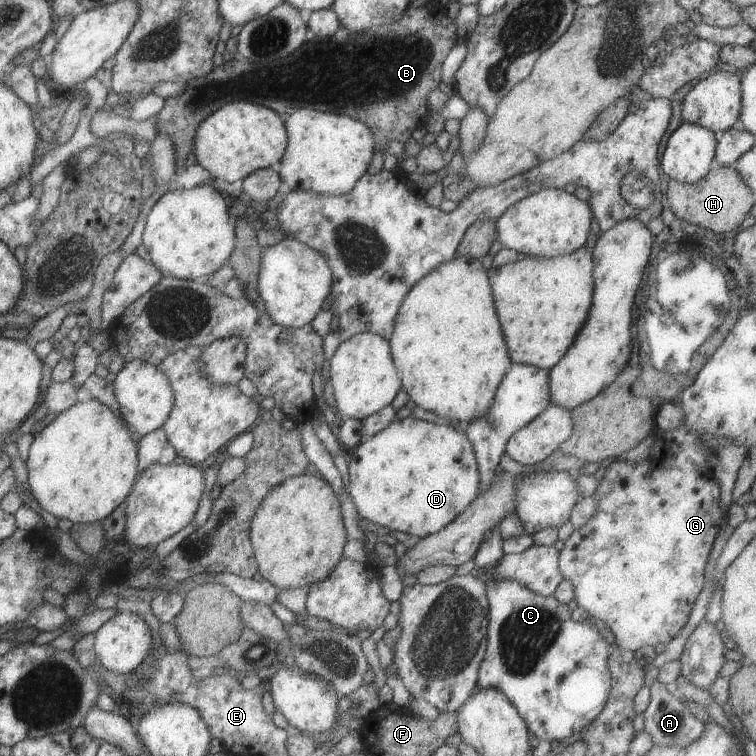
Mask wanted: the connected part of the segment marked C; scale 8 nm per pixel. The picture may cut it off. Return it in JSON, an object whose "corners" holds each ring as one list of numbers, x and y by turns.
{"corners":[[485,578,484,590,488,602,486,651,473,693,487,688,499,690,521,715,528,732,549,743,565,740,589,725,603,710,609,696,611,676,607,656,612,646,599,636,590,621,571,620,567,605,553,597,535,594,517,580]]}

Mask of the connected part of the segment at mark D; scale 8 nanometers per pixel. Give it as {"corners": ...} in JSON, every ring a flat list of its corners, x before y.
{"corners":[[412,416,359,442,347,466,347,490,360,518,419,538,452,523,480,493,474,450,463,429]]}

